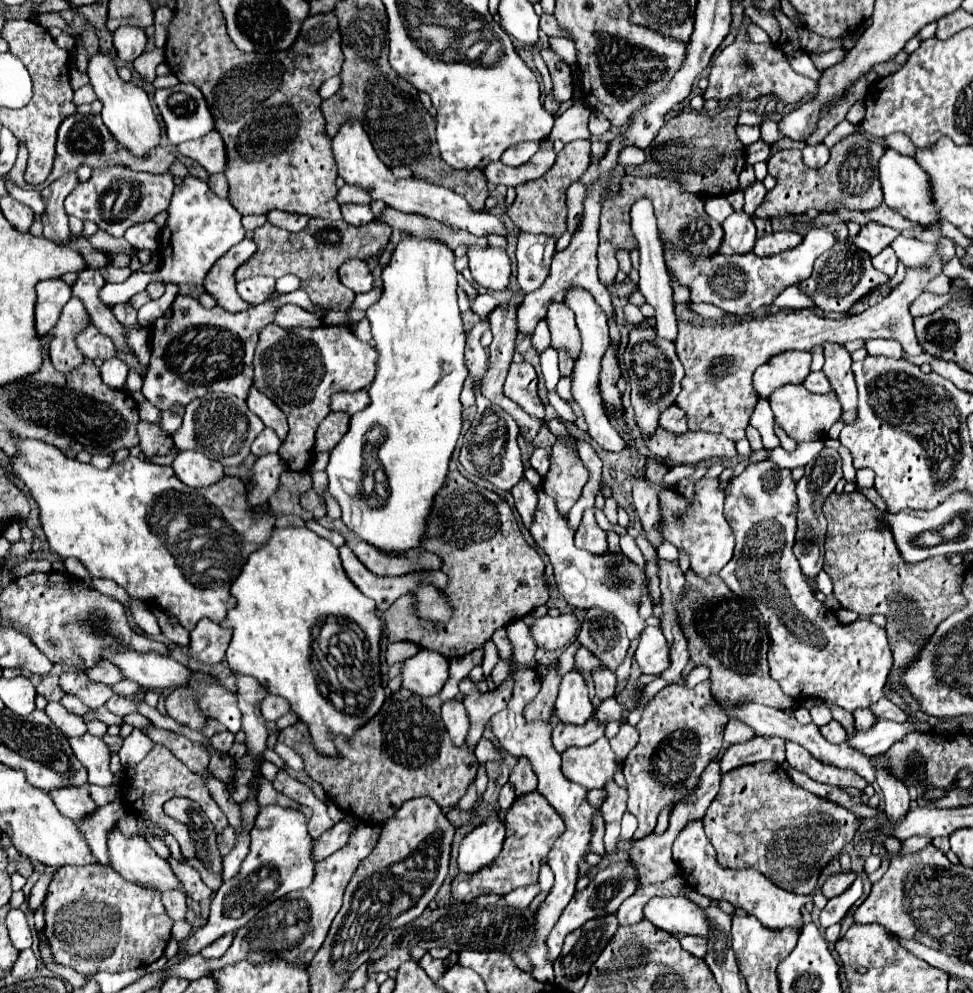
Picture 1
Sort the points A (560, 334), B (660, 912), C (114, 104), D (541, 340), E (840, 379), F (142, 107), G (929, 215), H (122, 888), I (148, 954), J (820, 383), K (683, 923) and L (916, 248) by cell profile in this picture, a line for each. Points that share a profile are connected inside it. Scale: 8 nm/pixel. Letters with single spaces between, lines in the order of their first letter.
A
B K
C F
D
E
G
H I
J
L

